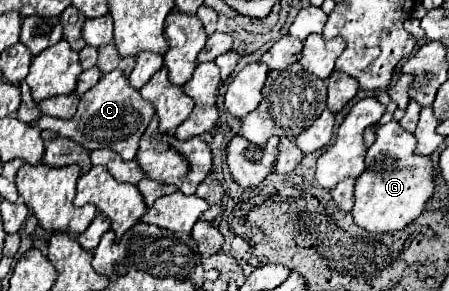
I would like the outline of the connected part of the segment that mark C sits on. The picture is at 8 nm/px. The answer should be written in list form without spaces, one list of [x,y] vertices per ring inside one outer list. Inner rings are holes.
[[[112,70],[100,78],[94,90],[88,90],[84,92],[84,96],[80,96],[78,112],[70,120],[40,116],[36,122],[30,122],[30,126],[38,130],[52,130],[64,138],[82,144],[86,150],[110,148],[118,152],[124,160],[134,160],[138,150],[138,140],[144,134],[152,116],[154,116],[154,108],[142,100],[140,92],[130,86],[128,78],[120,70]]]

